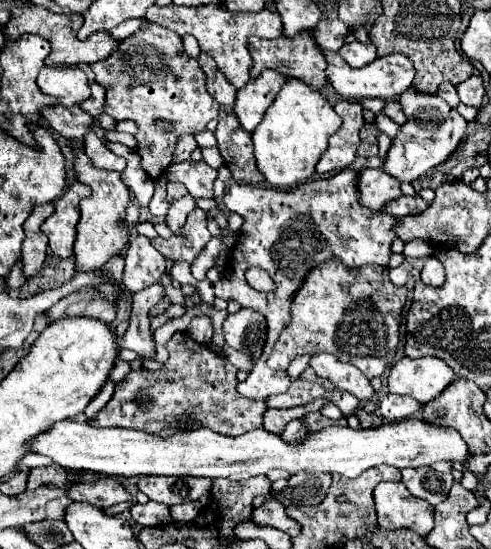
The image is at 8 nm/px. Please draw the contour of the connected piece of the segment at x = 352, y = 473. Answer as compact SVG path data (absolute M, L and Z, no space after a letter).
M407 418L399 422L387 422L377 428L359 428L353 430L349 426L331 426L317 434L309 434L299 446L287 444L277 434L269 434L265 428L251 430L249 434L241 436L221 436L213 434L209 428L199 428L191 432L177 432L171 436L159 436L159 434L147 434L139 430L127 430L127 428L93 428L87 422L79 424L75 420L57 422L53 430L47 430L47 434L41 434L37 442L31 442L31 452L39 452L43 456L53 458L55 464L67 468L67 470L91 470L99 474L111 474L111 476L203 476L203 478L233 478L233 480L247 480L251 476L267 474L273 468L283 468L291 474L297 474L299 470L311 470L311 472L337 472L345 478L357 478L371 466L389 464L395 468L419 468L419 466L431 466L441 460L449 460L455 464L467 464L471 458L469 446L457 434L457 430L447 426L435 426L431 422L425 422L423 418Z

